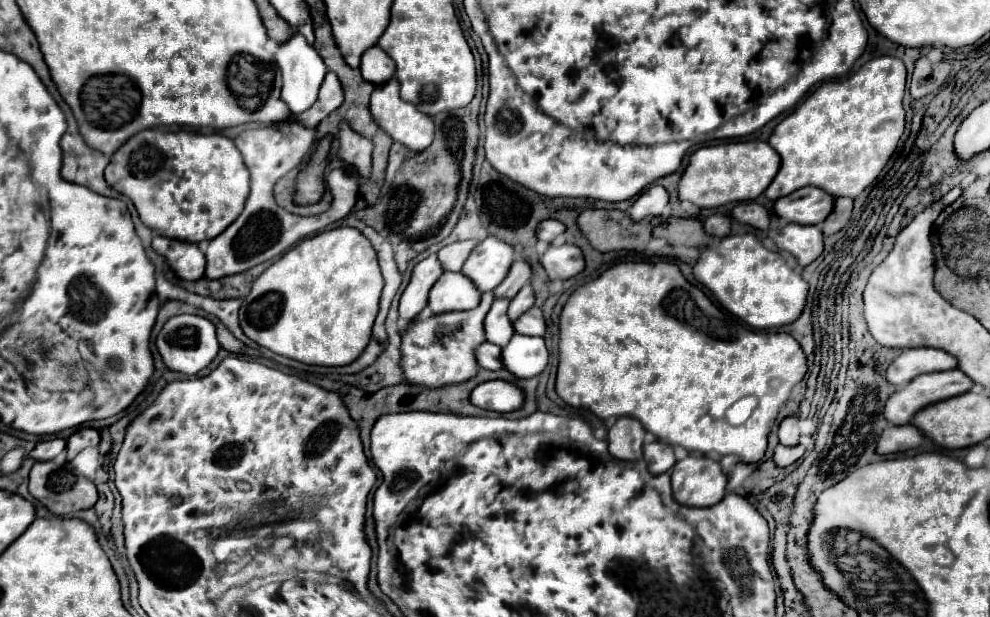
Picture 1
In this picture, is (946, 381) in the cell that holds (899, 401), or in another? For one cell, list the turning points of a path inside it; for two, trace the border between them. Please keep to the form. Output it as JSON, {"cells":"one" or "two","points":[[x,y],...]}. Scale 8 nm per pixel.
{"cells":"one","points":[[923,387]]}

